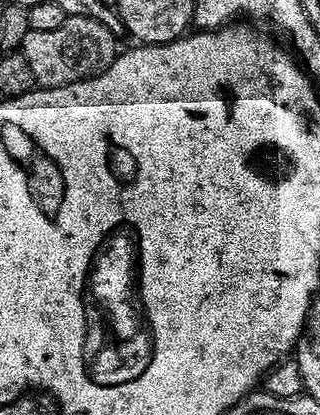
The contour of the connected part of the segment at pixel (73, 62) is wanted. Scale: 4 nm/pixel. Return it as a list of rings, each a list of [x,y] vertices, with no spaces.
[[[66,16],[60,27],[53,31],[30,29],[22,40],[21,53],[32,67],[35,86],[39,89],[55,89],[68,83],[83,81],[103,73],[117,59],[120,52],[119,38],[104,23],[91,17]]]

